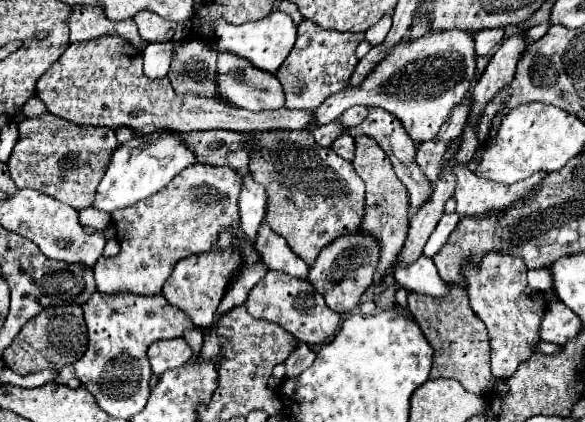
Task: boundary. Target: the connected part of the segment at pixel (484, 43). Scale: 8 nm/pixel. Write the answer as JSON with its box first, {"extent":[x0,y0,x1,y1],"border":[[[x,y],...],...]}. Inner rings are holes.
{"extent":[474,29,504,57],"border":[[[484,29],[480,33],[474,33],[474,41],[476,41],[476,53],[480,57],[490,55],[500,41],[504,39],[504,29]]]}

